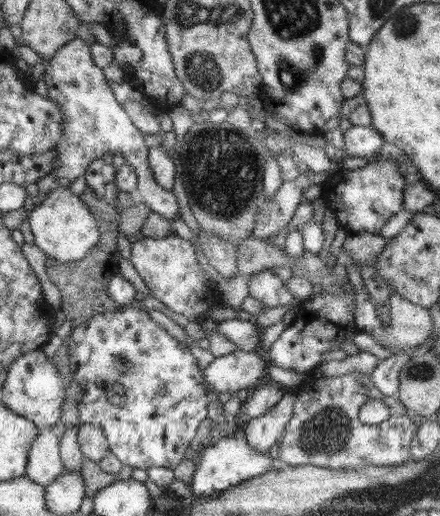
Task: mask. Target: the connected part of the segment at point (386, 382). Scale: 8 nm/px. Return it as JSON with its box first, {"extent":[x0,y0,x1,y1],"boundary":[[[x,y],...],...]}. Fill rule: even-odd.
{"extent":[371,352,417,397],"boundary":[[[414,352],[413,354],[407,354],[407,353],[393,353],[390,357],[383,359],[379,361],[379,363],[376,365],[376,368],[371,372],[371,379],[372,382],[375,384],[375,387],[380,390],[382,394],[385,394],[386,396],[392,396],[396,397],[399,394],[399,379],[398,379],[398,372],[399,370],[413,357],[414,354],[417,354],[417,352]]]}

